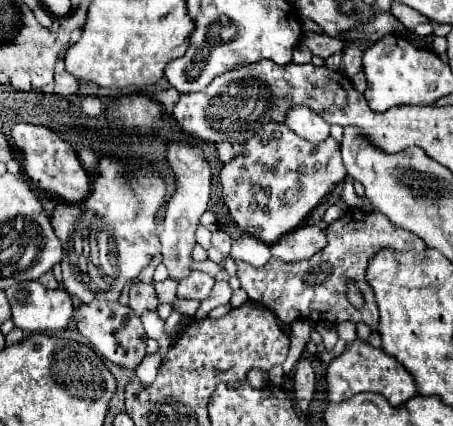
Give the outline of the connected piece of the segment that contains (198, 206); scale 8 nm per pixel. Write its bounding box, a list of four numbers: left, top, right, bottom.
[160,142,210,280]

